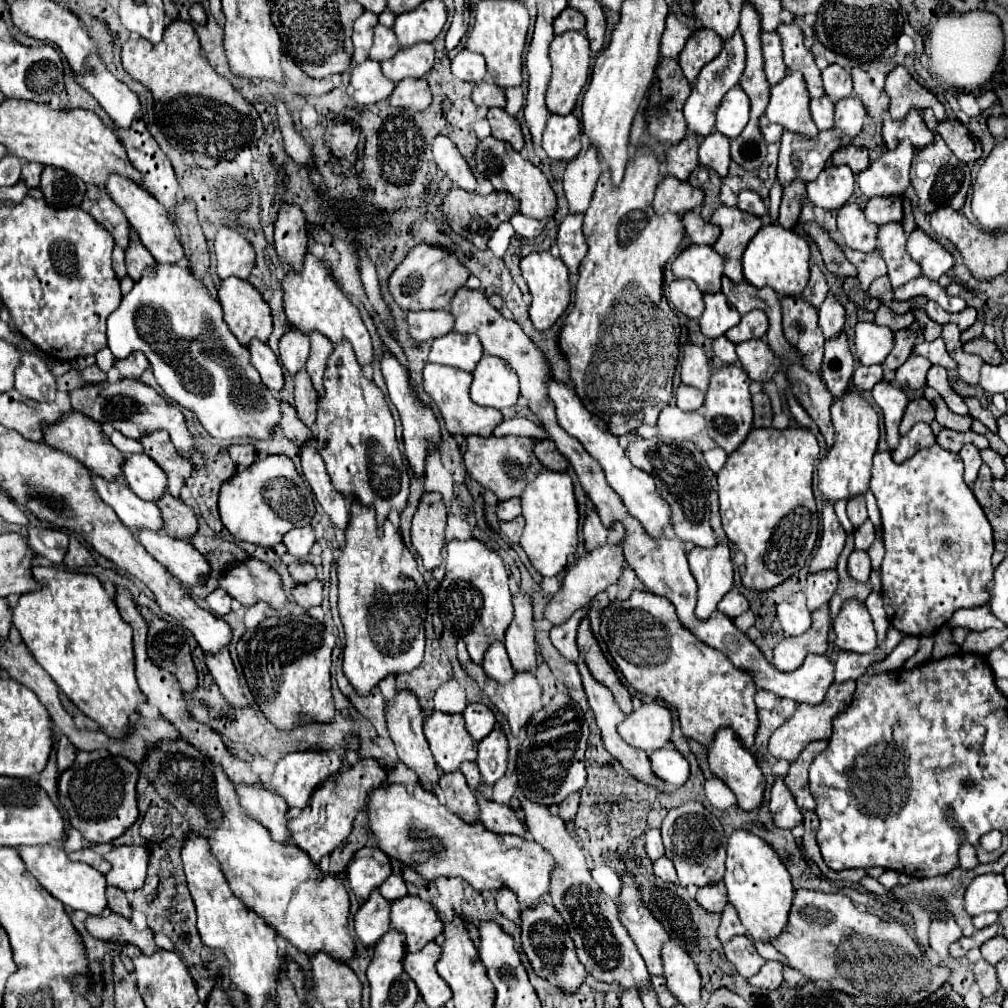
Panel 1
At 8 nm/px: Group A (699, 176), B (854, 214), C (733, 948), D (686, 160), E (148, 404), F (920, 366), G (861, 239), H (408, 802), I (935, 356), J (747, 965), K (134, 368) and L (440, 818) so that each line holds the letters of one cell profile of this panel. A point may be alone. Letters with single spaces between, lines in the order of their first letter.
A
B G
C J
D
E
F
H L
I
K

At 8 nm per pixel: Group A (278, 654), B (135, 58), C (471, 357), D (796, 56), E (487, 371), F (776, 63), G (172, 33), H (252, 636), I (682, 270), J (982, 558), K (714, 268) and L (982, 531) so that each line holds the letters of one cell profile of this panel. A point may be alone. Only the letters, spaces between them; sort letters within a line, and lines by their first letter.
A H
B G
C
D
E
F
I K
J L

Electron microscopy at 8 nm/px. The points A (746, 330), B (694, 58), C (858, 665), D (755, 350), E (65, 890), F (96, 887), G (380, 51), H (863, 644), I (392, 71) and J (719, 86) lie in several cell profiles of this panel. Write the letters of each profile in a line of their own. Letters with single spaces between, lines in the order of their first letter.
A
B
C
D
E F
G
H
I
J

